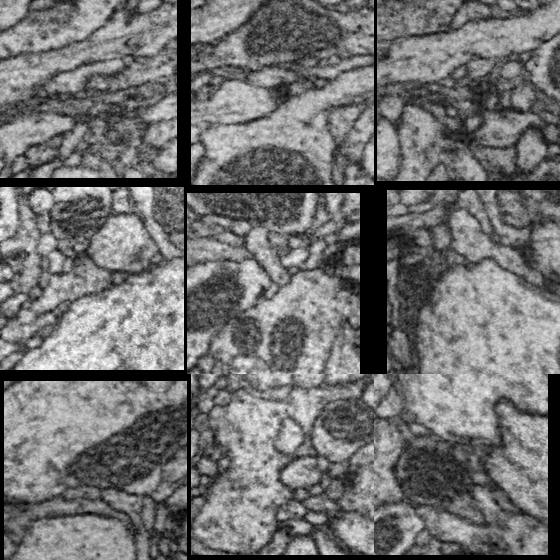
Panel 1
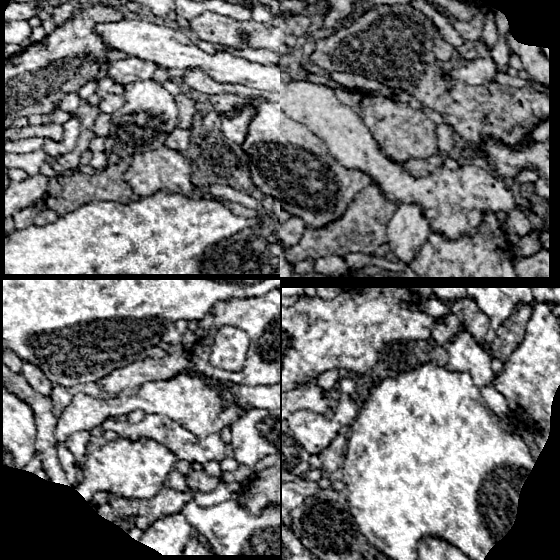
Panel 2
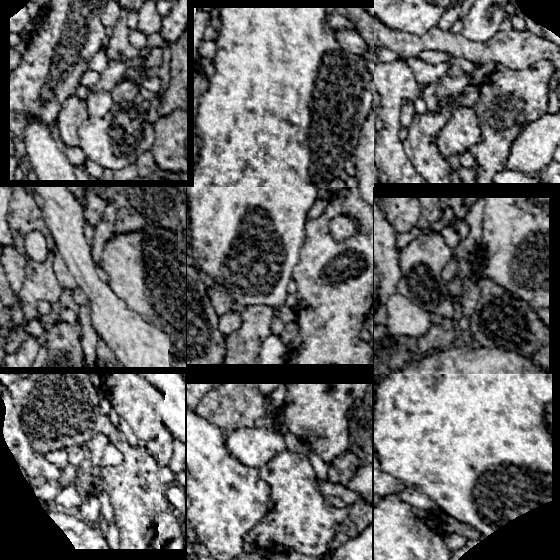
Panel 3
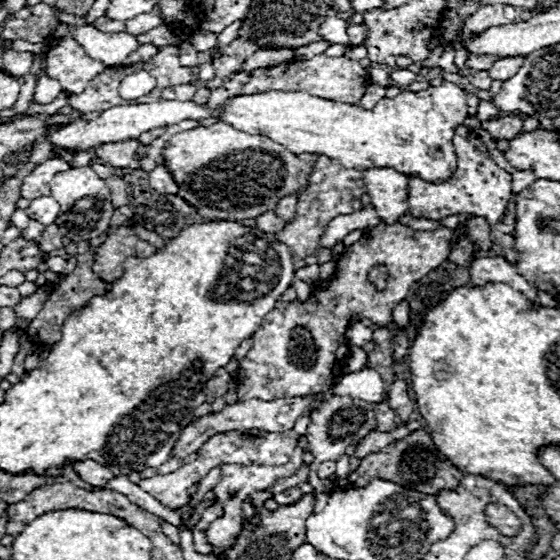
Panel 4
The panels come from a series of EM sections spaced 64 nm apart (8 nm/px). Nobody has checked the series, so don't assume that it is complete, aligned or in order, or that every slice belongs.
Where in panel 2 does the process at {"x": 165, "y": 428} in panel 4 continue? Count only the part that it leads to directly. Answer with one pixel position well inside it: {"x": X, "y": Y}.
{"x": 92, "y": 293}

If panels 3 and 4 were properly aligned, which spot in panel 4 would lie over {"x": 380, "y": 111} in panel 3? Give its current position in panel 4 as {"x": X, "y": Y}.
{"x": 187, "y": 464}

